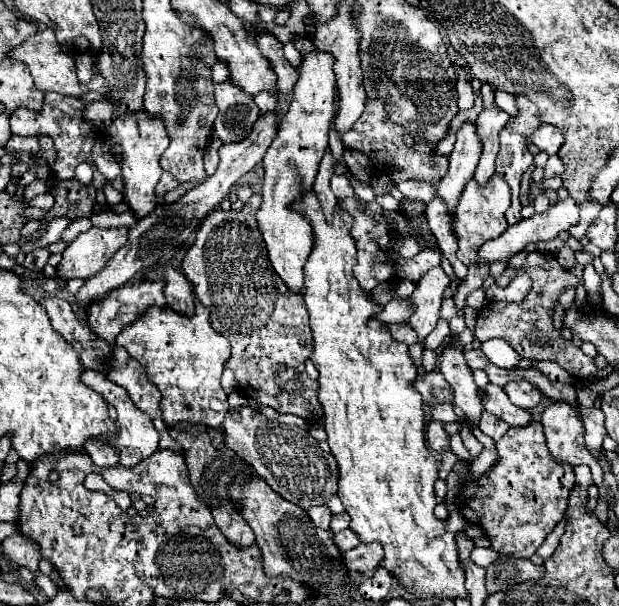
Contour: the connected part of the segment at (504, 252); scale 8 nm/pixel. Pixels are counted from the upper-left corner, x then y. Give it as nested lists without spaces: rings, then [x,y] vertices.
[[[572,197],[560,199],[556,205],[550,205],[550,209],[546,209],[544,213],[534,213],[534,217],[522,219],[520,223],[508,227],[498,239],[486,241],[486,243],[480,247],[478,257],[480,257],[480,261],[486,261],[486,263],[492,263],[492,261],[496,261],[496,259],[508,259],[508,257],[512,257],[512,255],[516,255],[518,251],[522,251],[526,243],[538,243],[538,241],[554,239],[560,231],[570,229],[570,227],[576,225],[576,223],[578,223],[578,203],[576,203]]]

